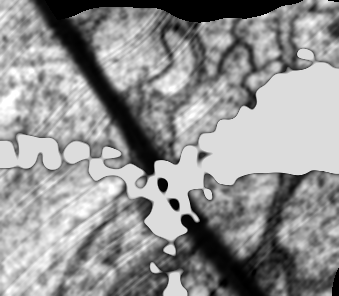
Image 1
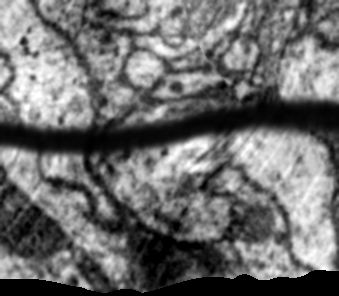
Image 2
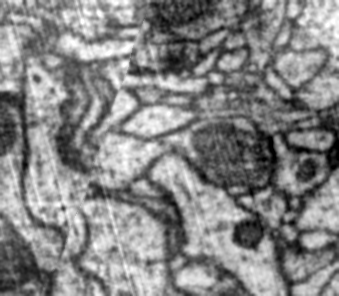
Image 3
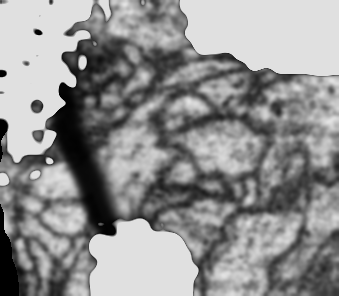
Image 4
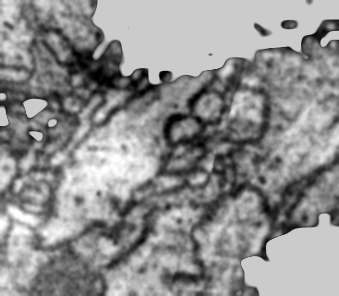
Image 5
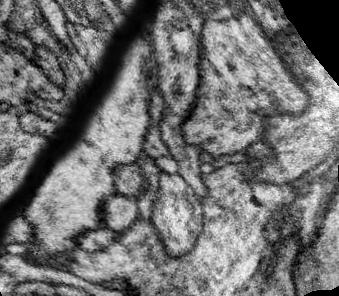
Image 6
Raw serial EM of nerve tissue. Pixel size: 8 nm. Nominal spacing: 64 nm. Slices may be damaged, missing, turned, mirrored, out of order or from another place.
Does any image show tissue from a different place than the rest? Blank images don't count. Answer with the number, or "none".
1

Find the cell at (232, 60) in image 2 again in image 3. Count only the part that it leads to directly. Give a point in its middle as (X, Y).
(234, 61)

